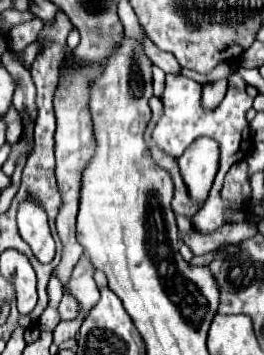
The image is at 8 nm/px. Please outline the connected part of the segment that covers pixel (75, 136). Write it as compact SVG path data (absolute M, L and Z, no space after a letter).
M81 65L81 73L71 73L65 77L65 81L59 79L59 85L55 89L53 106L56 116L55 132L55 176L63 203L57 215L57 233L63 243L63 255L59 265L55 267L53 275L59 277L61 285L65 287L69 281L69 273L77 265L83 249L75 239L75 219L77 219L77 209L79 209L79 189L81 189L81 169L89 163L89 157L93 157L95 141L93 141L93 123L91 123L91 113L89 113L89 85L93 85L93 77L97 77L97 69L101 65Z

